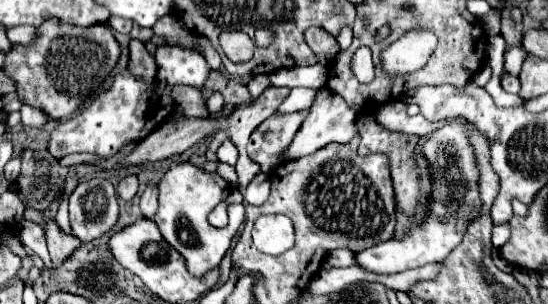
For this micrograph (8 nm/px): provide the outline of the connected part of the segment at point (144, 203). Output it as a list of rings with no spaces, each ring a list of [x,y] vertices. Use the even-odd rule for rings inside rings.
[[[150,183],[144,191],[144,195],[140,197],[140,209],[142,209],[142,215],[152,219],[156,215],[156,209],[158,209],[158,185],[156,183]]]

